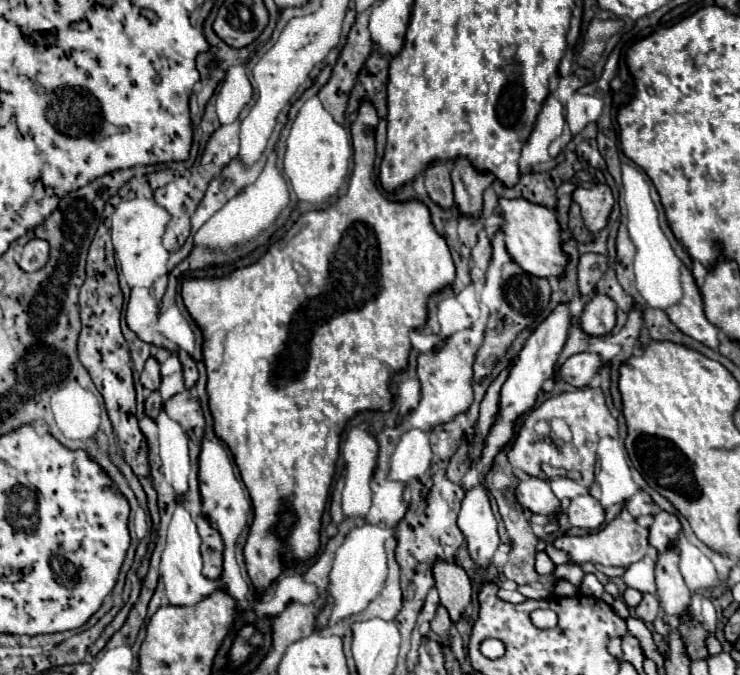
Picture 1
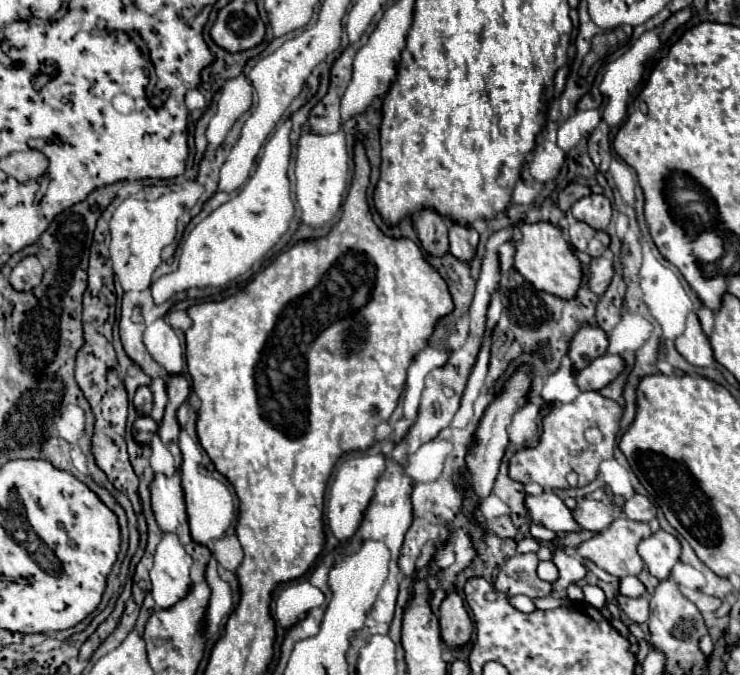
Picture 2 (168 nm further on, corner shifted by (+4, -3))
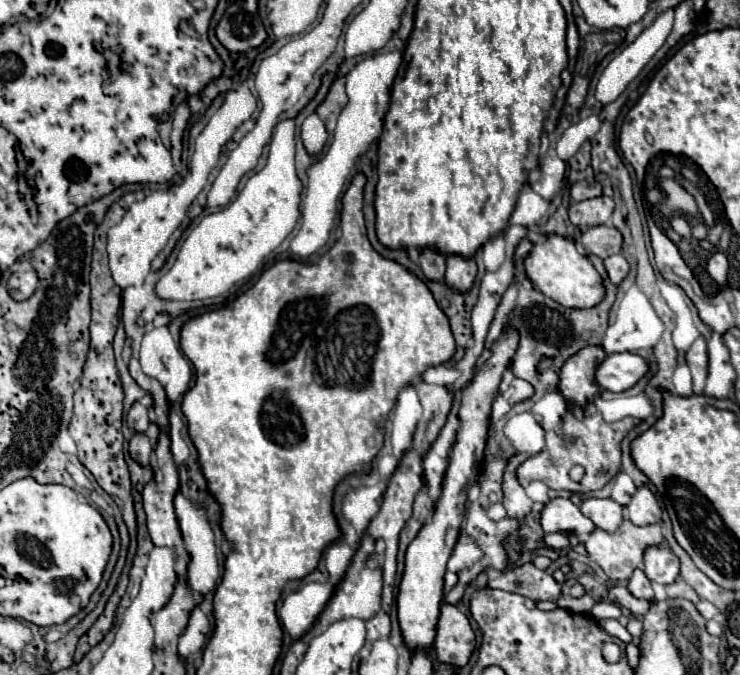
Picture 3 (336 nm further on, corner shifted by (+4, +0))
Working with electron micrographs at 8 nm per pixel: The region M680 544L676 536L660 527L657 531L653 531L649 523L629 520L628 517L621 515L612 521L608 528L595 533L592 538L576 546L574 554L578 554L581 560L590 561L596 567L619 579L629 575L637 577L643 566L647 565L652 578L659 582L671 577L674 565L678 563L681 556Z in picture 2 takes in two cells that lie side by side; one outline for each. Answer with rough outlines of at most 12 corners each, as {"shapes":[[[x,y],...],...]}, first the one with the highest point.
{"shapes":[[[621,515],[574,554],[619,579],[645,565],[649,523]],[[660,527],[638,543],[656,582],[681,556],[676,536]]]}

